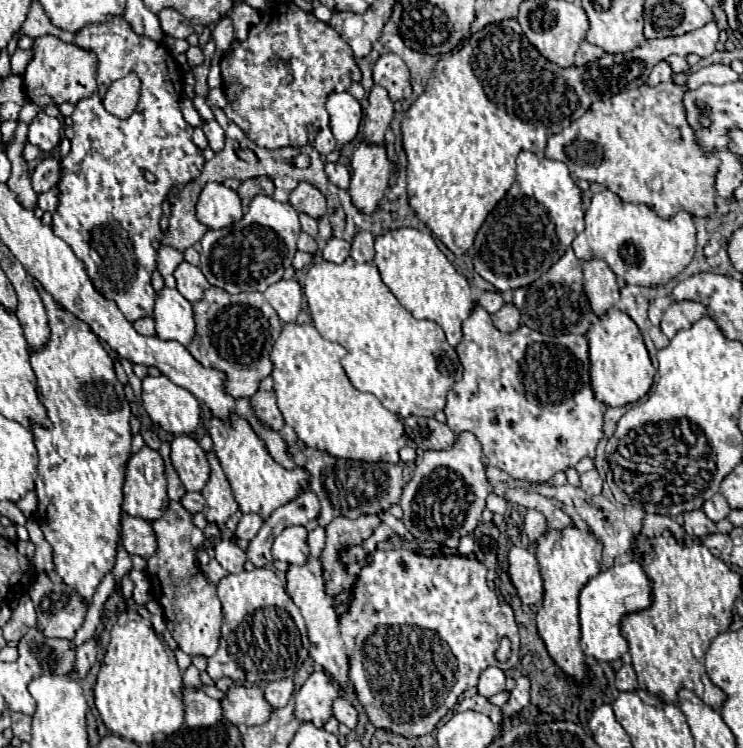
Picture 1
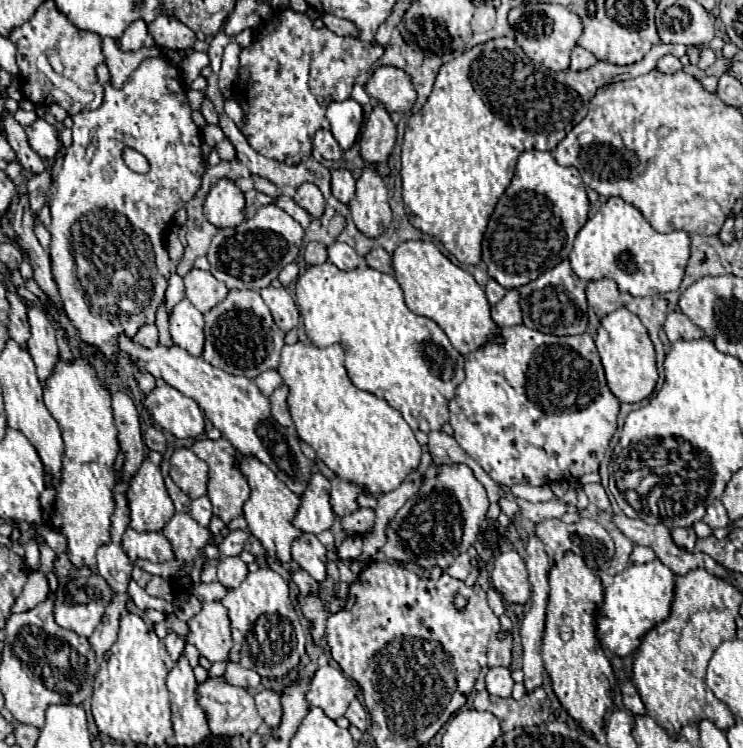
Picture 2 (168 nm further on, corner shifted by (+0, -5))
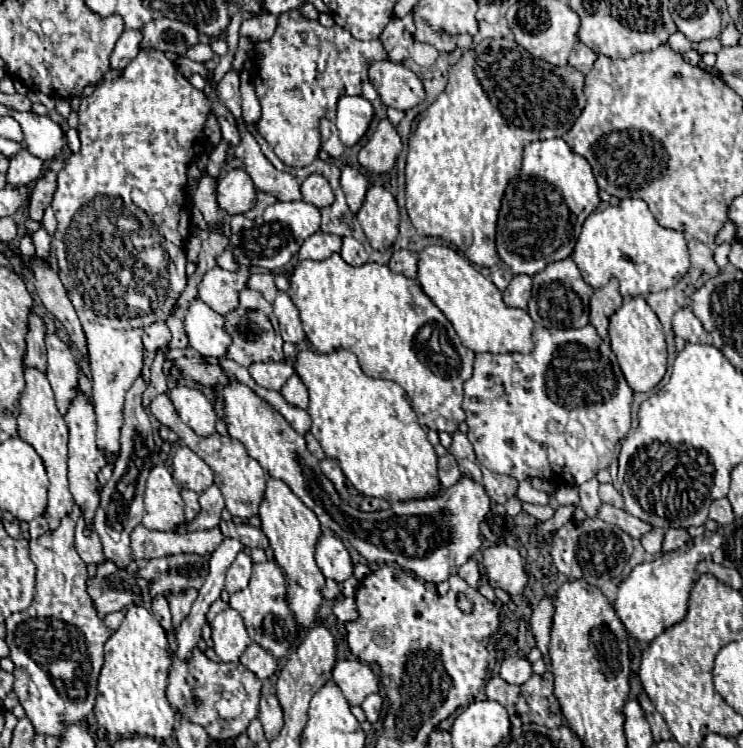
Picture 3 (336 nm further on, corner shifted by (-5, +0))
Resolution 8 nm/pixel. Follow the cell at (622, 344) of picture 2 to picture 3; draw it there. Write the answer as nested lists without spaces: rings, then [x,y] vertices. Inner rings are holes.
[[[631,297],[623,307],[611,317],[609,325],[611,349],[617,355],[619,367],[633,391],[651,391],[665,375],[667,369],[667,343],[661,323],[655,311],[647,305],[643,297]]]

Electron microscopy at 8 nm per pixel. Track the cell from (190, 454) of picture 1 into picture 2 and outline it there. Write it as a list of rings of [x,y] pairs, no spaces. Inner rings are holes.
[[[190,448],[174,450],[170,458],[170,478],[192,500],[206,494],[208,464],[200,460]]]

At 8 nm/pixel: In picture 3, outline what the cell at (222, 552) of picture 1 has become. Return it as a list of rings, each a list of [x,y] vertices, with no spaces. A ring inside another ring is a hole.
[[[239,553],[235,557],[235,561],[231,563],[231,567],[227,569],[227,577],[225,577],[225,591],[227,593],[235,593],[247,587],[249,577],[251,577],[251,557],[247,553]]]

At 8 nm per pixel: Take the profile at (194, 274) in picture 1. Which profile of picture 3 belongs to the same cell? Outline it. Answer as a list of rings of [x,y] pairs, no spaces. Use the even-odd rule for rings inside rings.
[[[215,267],[205,273],[199,283],[199,299],[207,303],[213,311],[227,315],[239,307],[239,291],[247,285],[249,269],[241,267],[237,273]]]

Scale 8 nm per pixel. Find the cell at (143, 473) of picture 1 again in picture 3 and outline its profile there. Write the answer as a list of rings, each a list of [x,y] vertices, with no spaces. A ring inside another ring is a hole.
[[[155,465],[147,479],[143,525],[151,531],[173,531],[183,521],[181,489],[165,465]]]

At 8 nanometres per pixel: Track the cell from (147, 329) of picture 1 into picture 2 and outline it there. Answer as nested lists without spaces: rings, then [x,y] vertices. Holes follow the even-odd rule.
[[[150,324],[150,326],[140,328],[140,330],[136,332],[134,340],[136,340],[138,344],[146,346],[146,348],[154,348],[154,346],[158,344],[158,330],[156,330],[156,326],[154,326],[154,324]]]

